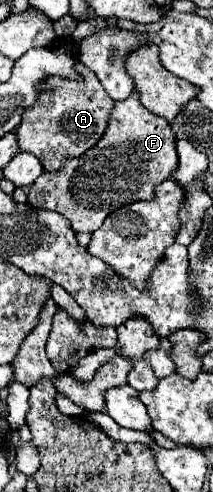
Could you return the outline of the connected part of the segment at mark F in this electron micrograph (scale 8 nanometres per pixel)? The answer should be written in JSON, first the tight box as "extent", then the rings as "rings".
{"extent":[27,90,179,234],"rings":[[[135,90],[127,100],[115,104],[105,136],[83,156],[67,160],[57,172],[43,172],[31,186],[27,200],[35,208],[61,212],[69,218],[75,232],[91,234],[113,210],[153,198],[155,186],[167,180],[179,162],[175,142],[177,138],[169,122],[151,114],[139,102]]]}

